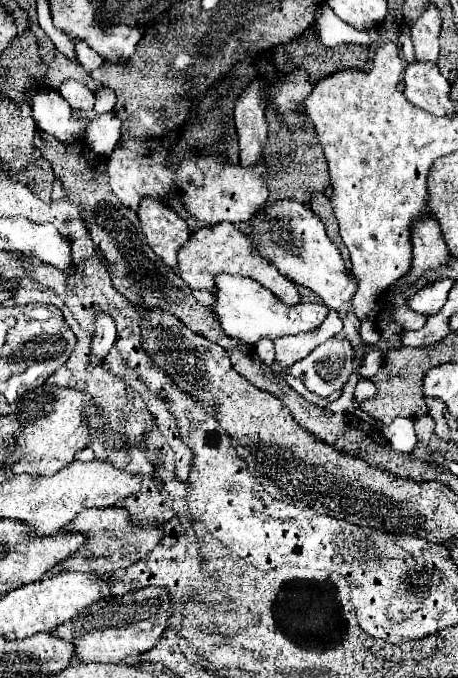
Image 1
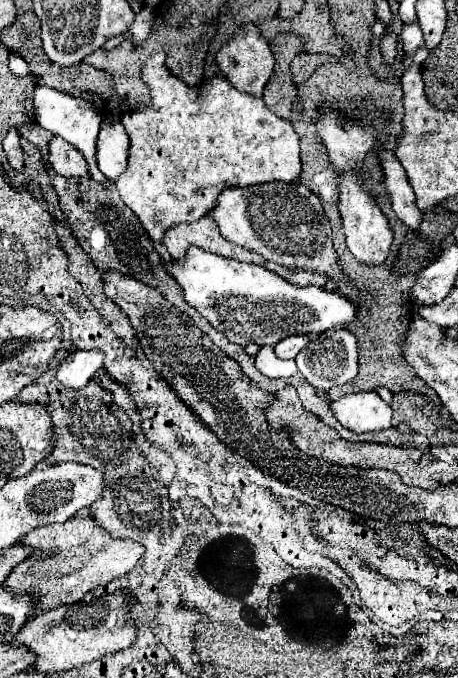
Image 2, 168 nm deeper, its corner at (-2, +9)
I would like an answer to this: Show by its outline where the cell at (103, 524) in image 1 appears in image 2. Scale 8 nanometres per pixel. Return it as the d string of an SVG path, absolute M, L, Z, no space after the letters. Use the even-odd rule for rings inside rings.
M88 512L72 516L68 522L62 524L36 528L20 538L18 544L30 546L30 556L20 562L20 566L16 566L12 574L8 574L2 588L32 594L38 604L32 616L58 606L80 602L86 592L96 588L96 582L110 584L114 578L132 572L132 566L136 566L136 562L140 562L140 554L144 554L144 547L140 544L112 538L102 526L92 520Z

